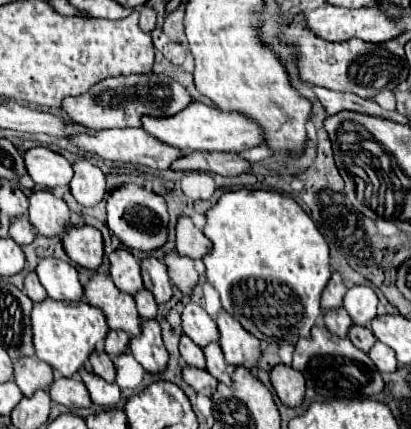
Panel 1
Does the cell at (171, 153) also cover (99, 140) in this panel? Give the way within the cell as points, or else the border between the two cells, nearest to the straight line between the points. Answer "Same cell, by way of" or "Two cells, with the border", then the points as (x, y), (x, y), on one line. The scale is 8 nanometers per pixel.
Same cell, by way of (135, 150)

